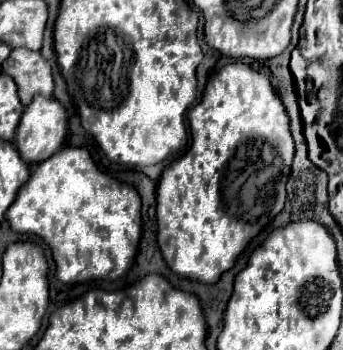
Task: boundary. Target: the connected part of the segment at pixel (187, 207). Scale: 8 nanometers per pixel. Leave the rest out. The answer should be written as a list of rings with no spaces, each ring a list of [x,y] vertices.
[[[230,63],[230,65],[222,67],[220,71],[216,71],[208,79],[208,83],[206,83],[202,101],[190,111],[188,121],[190,121],[190,131],[192,131],[192,145],[186,151],[186,155],[182,155],[180,159],[172,161],[164,169],[164,173],[160,177],[160,183],[158,183],[158,189],[156,189],[156,199],[158,199],[158,207],[156,207],[158,245],[162,249],[164,261],[168,263],[168,267],[176,275],[186,277],[186,279],[194,279],[194,281],[202,281],[202,283],[214,283],[214,281],[220,279],[222,273],[226,273],[234,265],[236,257],[246,249],[246,245],[284,209],[284,203],[286,203],[286,189],[284,189],[284,185],[288,181],[288,169],[290,169],[292,157],[294,157],[294,141],[292,141],[292,135],[290,135],[290,121],[288,121],[286,109],[284,109],[280,97],[276,95],[274,87],[270,85],[268,77],[258,73],[256,69],[252,69],[246,63]]]

